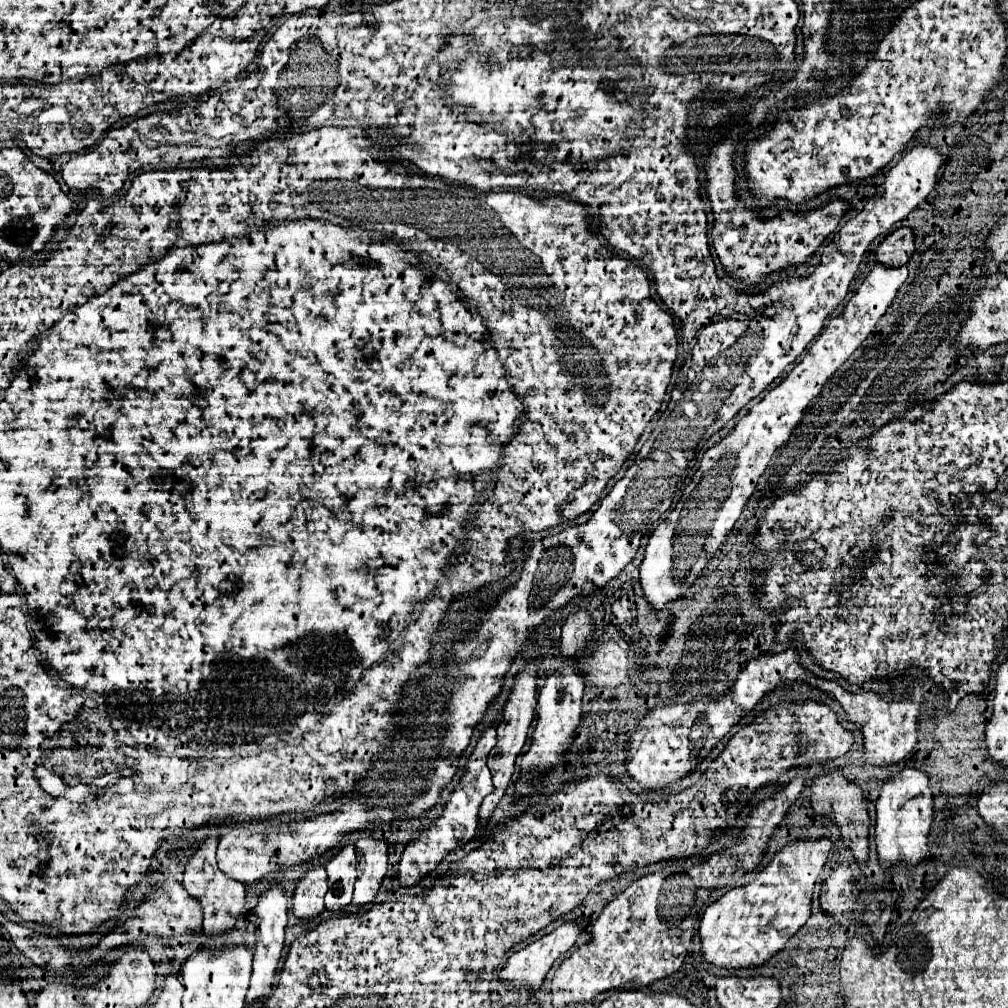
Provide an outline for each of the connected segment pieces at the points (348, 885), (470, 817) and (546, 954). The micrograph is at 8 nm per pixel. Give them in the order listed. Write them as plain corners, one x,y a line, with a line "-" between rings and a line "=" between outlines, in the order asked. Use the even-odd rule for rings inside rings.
344,845
338,853
330,857
326,863
328,871
328,893
326,893
326,909
338,911
352,903
354,884
357,879
356,864
352,863
352,855
356,855
354,845
=
498,719
492,721
480,735
480,741
474,747
474,753
470,753
470,757
466,759
466,769
464,775
460,777
456,789
450,793
446,805
440,811
440,817
434,819
430,823
430,827
418,831
418,839
406,843
404,851
402,851
402,859
398,865
398,879
400,885
410,887
414,885
420,877
432,873
436,869
436,863
444,859
444,855
456,847
460,847
462,843
470,841
476,835
476,827
478,827
478,809
482,799
494,791
492,779
490,779
490,771
486,767
486,757
492,751
492,747
496,745
496,727
498,727
=
566,921
564,925
556,927
552,933
544,935
542,939
534,941
532,945
526,945
524,949
514,951
506,965
500,971
500,977
506,981
516,981
516,989
522,987
522,983
528,983
532,991
540,989
548,969
552,963
564,955
580,937
580,927
576,921

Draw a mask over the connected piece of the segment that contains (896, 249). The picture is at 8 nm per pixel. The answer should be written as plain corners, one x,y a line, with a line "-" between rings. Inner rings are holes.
900,227
890,233
876,249
876,259
884,265
904,265
914,253
914,233
910,227

